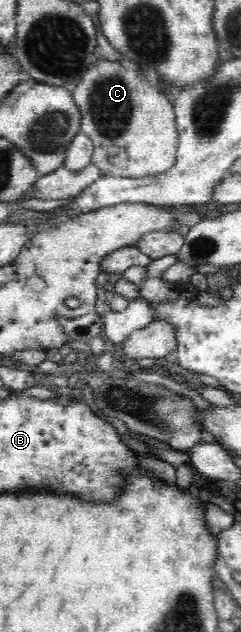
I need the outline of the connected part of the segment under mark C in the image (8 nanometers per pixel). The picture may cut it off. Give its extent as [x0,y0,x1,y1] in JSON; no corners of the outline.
[71,59,178,177]

